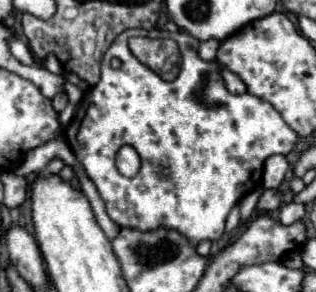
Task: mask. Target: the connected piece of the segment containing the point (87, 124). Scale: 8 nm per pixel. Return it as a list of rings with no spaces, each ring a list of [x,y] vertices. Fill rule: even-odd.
[[[126,30],[122,32],[112,46],[106,50],[102,58],[102,78],[96,86],[84,92],[84,100],[78,112],[74,114],[70,126],[64,130],[64,136],[74,150],[76,158],[84,164],[86,174],[96,184],[108,216],[118,226],[130,226],[140,230],[152,230],[158,226],[176,228],[180,234],[188,236],[196,246],[202,240],[218,240],[224,234],[226,218],[232,206],[246,196],[248,192],[262,184],[262,168],[268,156],[272,154],[288,154],[298,136],[296,132],[282,120],[280,112],[268,104],[266,100],[242,94],[234,96],[226,90],[222,80],[224,66],[218,60],[206,62],[198,56],[200,40],[196,40],[188,32],[166,32],[166,30]],[[132,36],[156,36],[170,38],[178,42],[182,52],[182,68],[176,80],[166,82],[148,66],[144,66],[128,48],[128,40]],[[110,58],[118,58],[122,62],[120,68],[110,66]],[[202,74],[208,74],[208,82],[202,82]],[[130,144],[136,148],[142,160],[142,168],[134,178],[126,178],[116,170],[114,156],[120,146]]]

